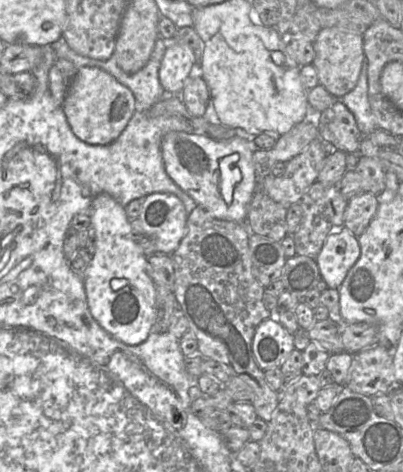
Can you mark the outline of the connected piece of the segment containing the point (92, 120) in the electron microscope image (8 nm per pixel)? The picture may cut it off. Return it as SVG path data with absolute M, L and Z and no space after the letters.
M99 67L78 68L62 105L71 130L81 141L108 145L118 138L135 111L132 92L114 76Z

